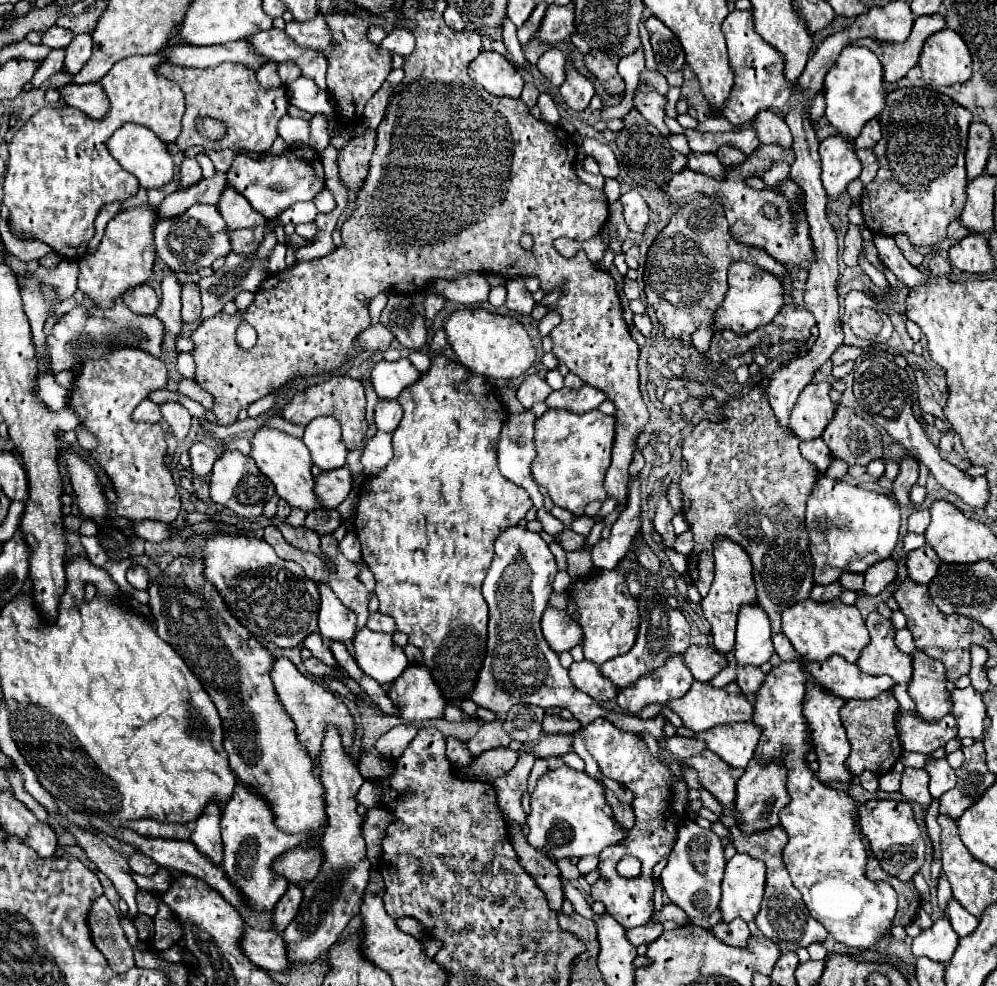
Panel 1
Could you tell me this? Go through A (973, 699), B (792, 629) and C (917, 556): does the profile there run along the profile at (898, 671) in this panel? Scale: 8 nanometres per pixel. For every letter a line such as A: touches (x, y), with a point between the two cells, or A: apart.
A: apart
B: touches (868, 641)
C: apart

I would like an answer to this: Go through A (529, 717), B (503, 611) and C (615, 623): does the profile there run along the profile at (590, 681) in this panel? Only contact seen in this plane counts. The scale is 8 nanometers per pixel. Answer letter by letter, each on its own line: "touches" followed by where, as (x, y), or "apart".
A: apart
B: touches (582, 690)
C: touches (591, 661)

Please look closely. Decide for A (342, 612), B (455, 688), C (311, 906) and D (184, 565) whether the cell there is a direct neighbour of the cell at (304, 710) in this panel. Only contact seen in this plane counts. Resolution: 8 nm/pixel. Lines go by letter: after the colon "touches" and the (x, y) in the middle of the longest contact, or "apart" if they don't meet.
A: apart
B: apart
C: touches (322, 743)
D: touches (292, 721)

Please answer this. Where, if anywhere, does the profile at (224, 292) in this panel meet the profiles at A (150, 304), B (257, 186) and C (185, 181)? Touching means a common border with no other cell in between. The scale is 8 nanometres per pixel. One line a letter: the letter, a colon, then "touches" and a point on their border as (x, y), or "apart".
A: apart
B: apart
C: apart

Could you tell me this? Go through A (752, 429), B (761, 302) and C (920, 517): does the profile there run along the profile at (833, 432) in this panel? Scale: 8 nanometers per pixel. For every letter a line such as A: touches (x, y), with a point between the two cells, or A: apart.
A: apart
B: apart
C: apart

